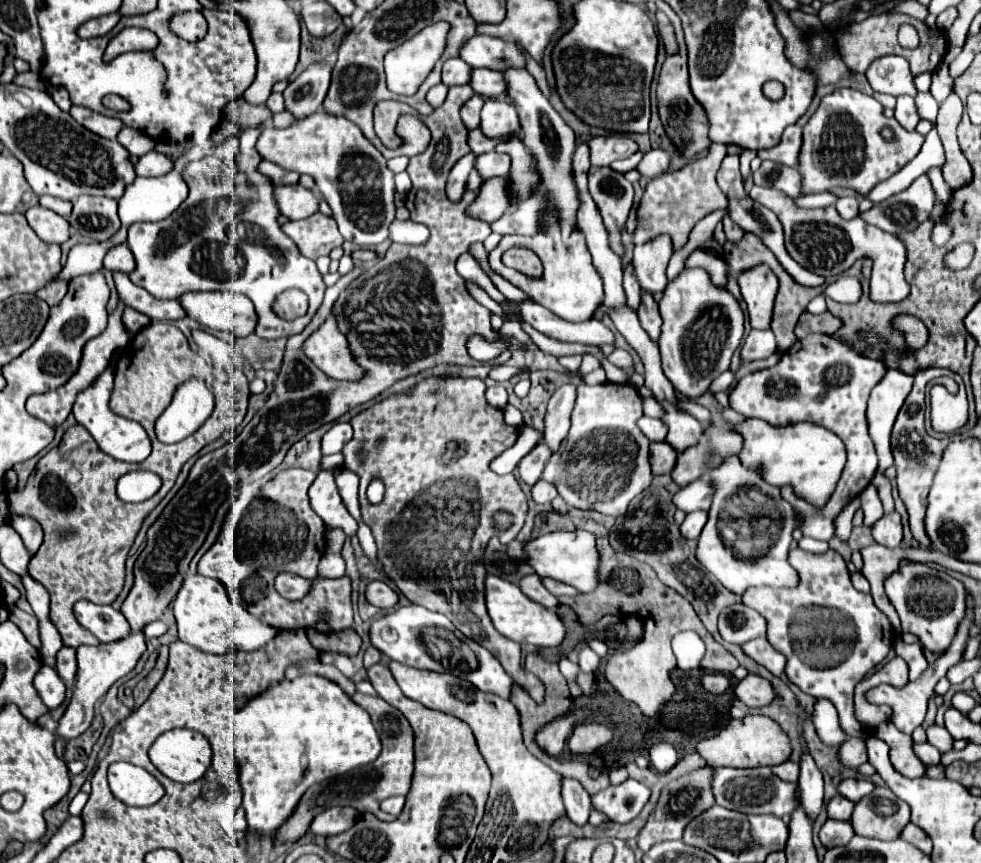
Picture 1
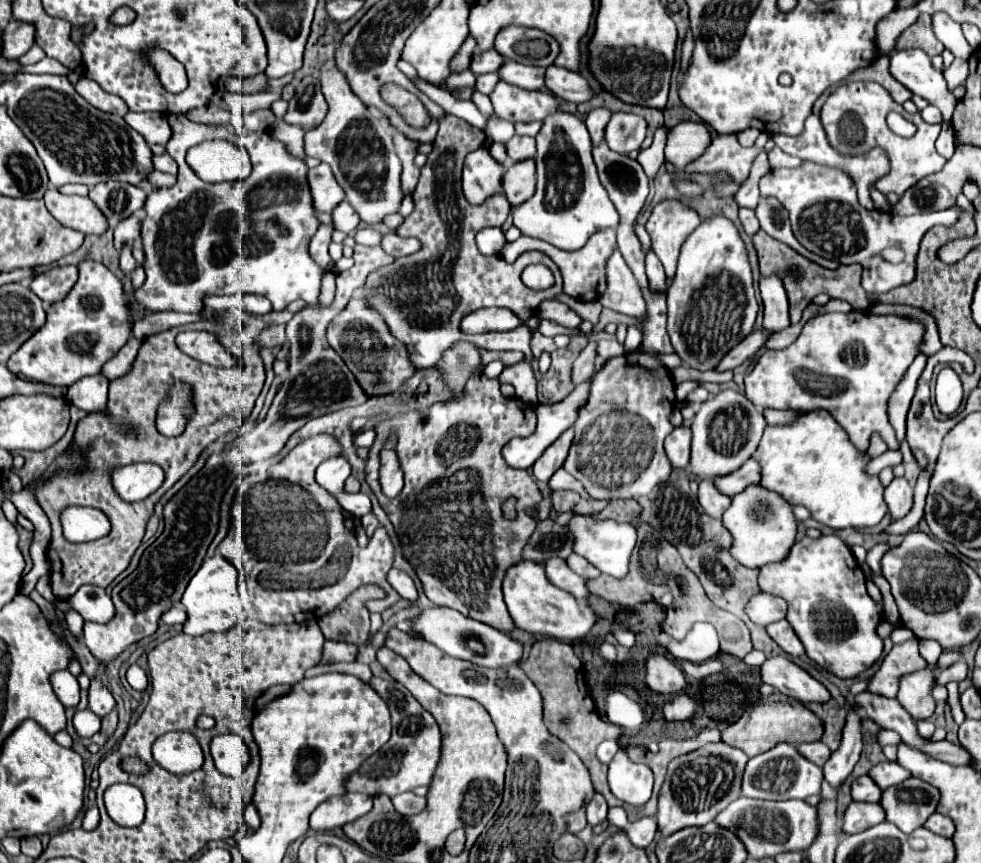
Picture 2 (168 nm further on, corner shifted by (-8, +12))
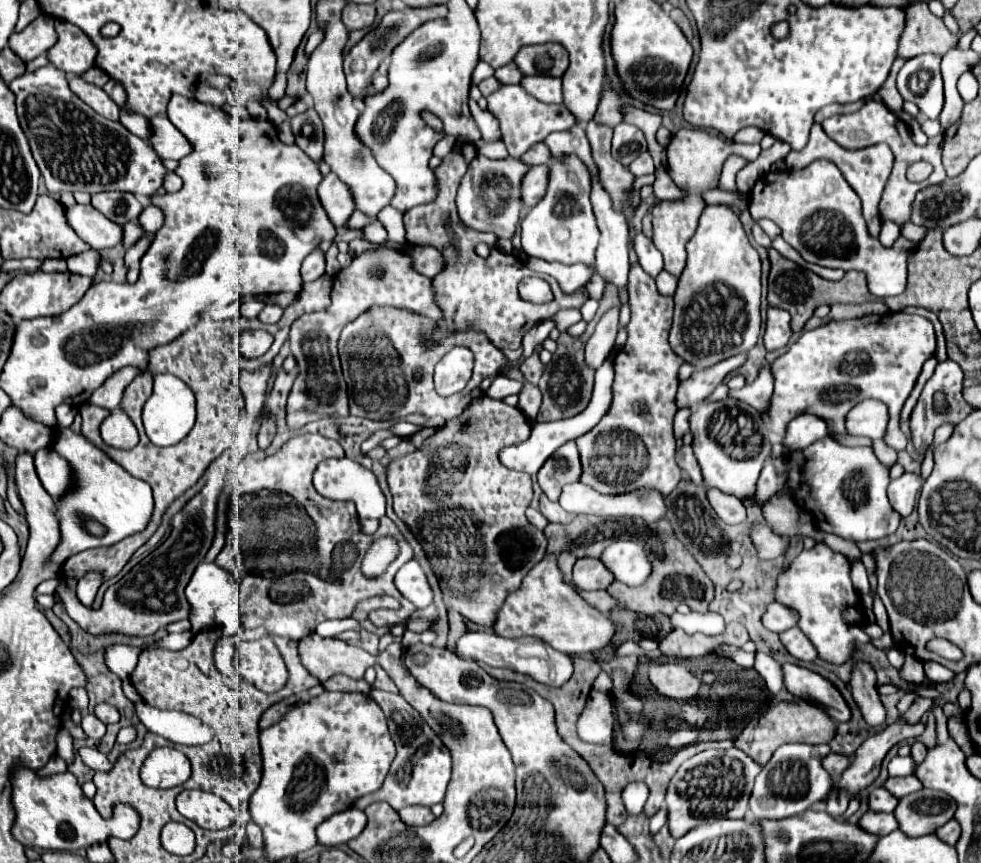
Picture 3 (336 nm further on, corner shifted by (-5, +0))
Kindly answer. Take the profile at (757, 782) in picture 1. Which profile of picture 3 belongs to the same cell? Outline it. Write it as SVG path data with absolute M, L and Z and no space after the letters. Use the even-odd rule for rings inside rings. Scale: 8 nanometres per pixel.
M782 745L776 749L772 759L762 767L756 777L752 795L750 795L750 811L754 819L782 819L800 815L810 809L814 803L822 801L832 787L832 777L822 769L820 759L828 755L828 745Z

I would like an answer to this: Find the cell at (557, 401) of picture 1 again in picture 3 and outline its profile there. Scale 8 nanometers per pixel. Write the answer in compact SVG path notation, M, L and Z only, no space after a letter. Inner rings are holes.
M610 309L596 325L596 331L592 339L586 343L586 353L584 353L584 363L590 369L598 369L608 353L614 349L614 339L618 331L618 309Z

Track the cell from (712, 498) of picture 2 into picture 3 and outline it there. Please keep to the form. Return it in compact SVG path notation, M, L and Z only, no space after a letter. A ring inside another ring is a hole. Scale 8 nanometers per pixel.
M708 489L706 491L708 503L714 509L714 513L718 515L718 519L722 519L728 525L736 525L736 523L744 523L746 521L746 509L742 507L742 501L734 495L726 495L718 489Z

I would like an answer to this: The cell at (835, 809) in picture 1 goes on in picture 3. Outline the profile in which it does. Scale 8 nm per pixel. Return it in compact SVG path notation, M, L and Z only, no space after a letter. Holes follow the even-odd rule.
M882 787L872 789L868 795L868 807L870 811L882 811L882 813L892 813L896 807L898 799L894 795L890 795L888 791L884 791Z

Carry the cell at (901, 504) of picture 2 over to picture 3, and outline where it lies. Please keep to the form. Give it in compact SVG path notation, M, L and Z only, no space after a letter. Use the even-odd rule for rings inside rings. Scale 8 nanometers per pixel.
M904 473L902 477L894 479L888 485L888 499L894 511L898 511L902 517L908 517L916 505L916 491L922 487L920 475Z

